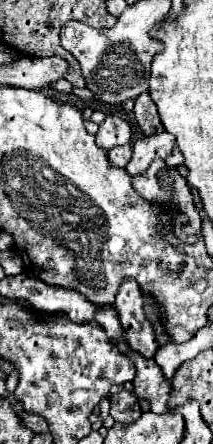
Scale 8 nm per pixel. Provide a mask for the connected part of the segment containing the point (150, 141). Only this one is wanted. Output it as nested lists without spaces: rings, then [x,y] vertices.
[[[160,132],[160,134],[152,134],[152,136],[144,136],[144,138],[136,140],[134,156],[132,156],[130,164],[126,166],[128,174],[136,176],[136,174],[144,172],[154,158],[166,160],[172,154],[174,144],[176,144],[176,140],[168,132]]]

